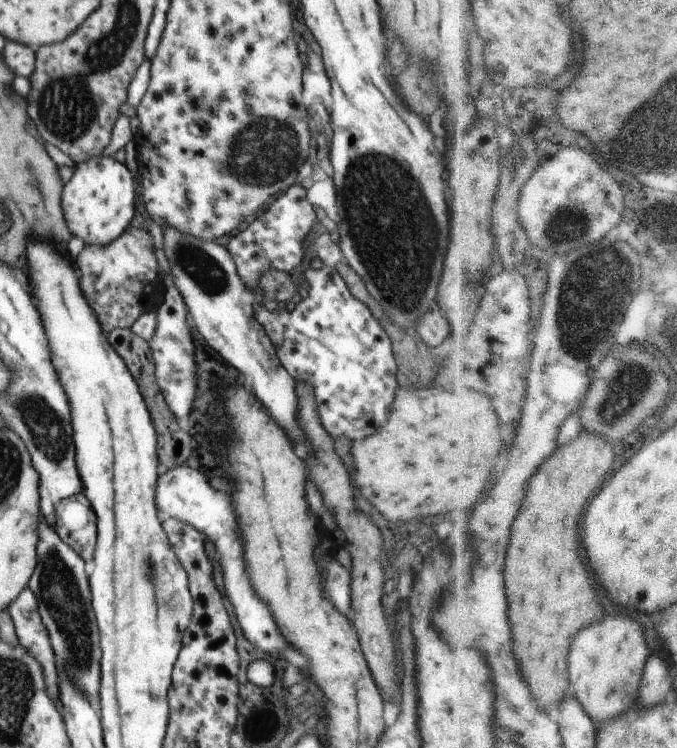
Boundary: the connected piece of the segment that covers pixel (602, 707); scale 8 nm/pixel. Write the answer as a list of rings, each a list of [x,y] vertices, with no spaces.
[[[610,614],[602,622],[594,622],[578,634],[578,642],[574,644],[574,654],[570,658],[572,684],[576,686],[574,694],[600,728],[610,724],[616,716],[622,716],[624,710],[630,710],[630,706],[638,702],[638,698],[632,696],[642,688],[644,668],[650,658],[650,646],[644,636],[644,626],[638,620],[620,614]]]

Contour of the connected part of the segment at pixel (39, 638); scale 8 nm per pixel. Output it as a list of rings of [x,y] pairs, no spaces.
[[[28,587],[24,588],[18,594],[18,598],[8,606],[7,612],[14,623],[19,644],[26,652],[30,652],[30,656],[34,656],[36,662],[42,666],[44,682],[46,682],[46,694],[60,708],[60,678],[58,677],[57,664],[34,592]]]

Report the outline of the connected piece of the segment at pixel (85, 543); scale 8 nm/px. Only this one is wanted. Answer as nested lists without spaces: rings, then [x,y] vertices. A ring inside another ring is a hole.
[[[84,494],[64,498],[56,506],[55,530],[58,536],[85,562],[92,560],[96,546],[96,516]]]

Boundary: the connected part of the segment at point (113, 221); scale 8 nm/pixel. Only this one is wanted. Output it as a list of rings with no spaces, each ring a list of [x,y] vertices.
[[[100,154],[76,164],[72,178],[64,185],[61,202],[70,234],[82,239],[86,245],[110,244],[120,238],[137,217],[134,184],[128,167],[114,157]]]

